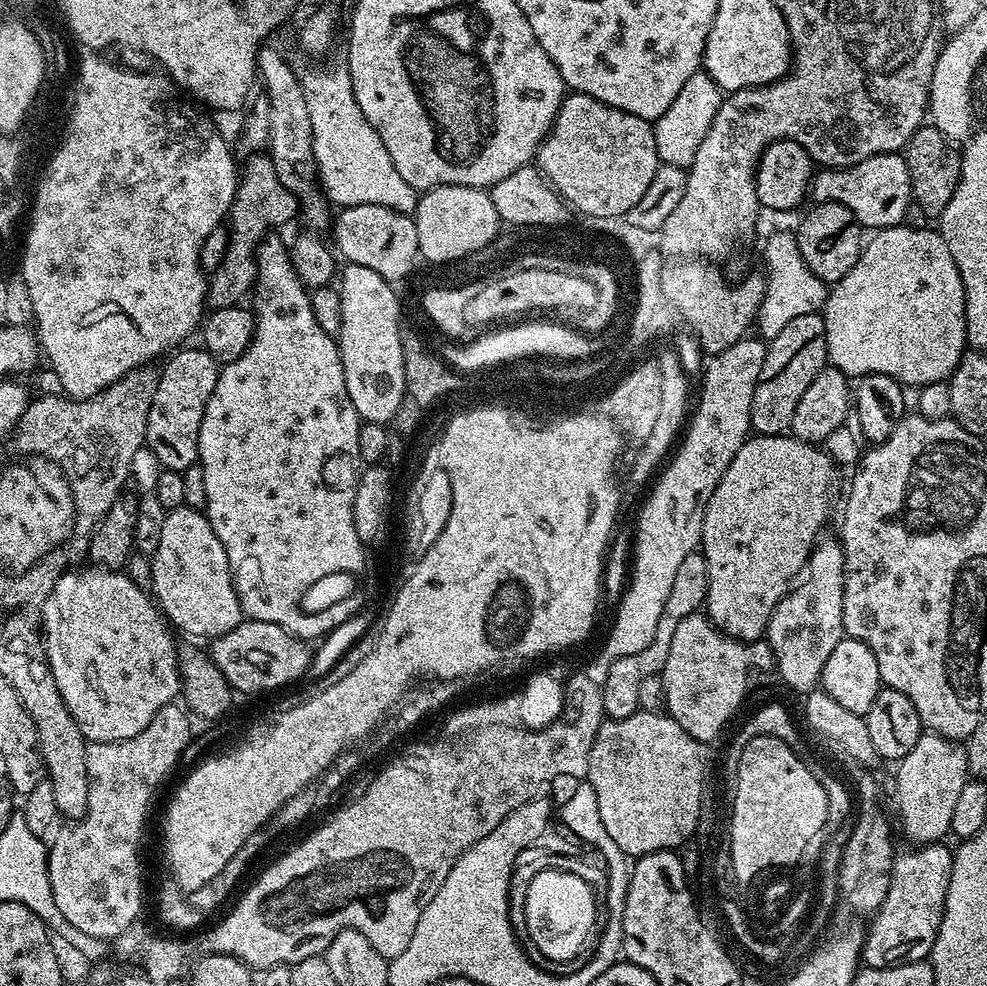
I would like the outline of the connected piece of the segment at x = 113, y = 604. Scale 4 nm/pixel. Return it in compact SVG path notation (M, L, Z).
M95 566L85 567L83 570L68 572L57 577L56 585L52 593L44 600L44 628L42 627L42 643L46 653L48 664L52 667L54 682L74 718L74 722L82 730L85 741L105 744L106 742L118 742L126 738L134 738L134 734L142 734L146 726L162 710L162 706L173 703L181 695L180 665L178 663L178 646L172 642L172 636L168 633L169 625L161 614L149 593L139 589L131 578L120 570L105 570Z

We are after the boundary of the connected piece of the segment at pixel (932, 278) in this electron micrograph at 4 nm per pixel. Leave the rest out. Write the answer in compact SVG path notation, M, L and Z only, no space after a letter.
M897 226L895 228L882 228L875 233L872 241L865 243L860 250L860 257L854 262L854 266L847 274L837 282L831 285L828 293L828 299L825 300L822 309L822 315L825 324L832 326L836 324L844 328L844 336L829 339L828 351L832 357L831 367L842 370L845 376L849 378L859 378L866 374L888 374L899 384L905 386L923 386L926 384L939 384L947 381L952 372L960 365L964 359L966 345L968 344L968 327L966 326L966 294L962 286L962 274L958 274L958 266L954 262L954 254L950 254L950 246L940 237L939 231L931 227L910 228L907 226Z

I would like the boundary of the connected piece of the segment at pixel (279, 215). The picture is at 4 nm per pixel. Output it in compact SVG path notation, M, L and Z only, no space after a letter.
M252 154L247 157L248 165L243 165L242 175L236 185L236 198L230 213L228 249L223 264L211 273L206 284L206 304L209 309L234 307L240 299L249 295L256 283L256 248L269 235L271 224L284 224L297 219L298 201L289 188L282 186L272 165L271 155Z

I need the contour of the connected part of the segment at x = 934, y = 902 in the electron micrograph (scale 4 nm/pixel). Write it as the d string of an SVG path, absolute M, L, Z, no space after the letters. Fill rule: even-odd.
M937 842L913 847L913 852L900 852L892 861L888 893L871 917L864 938L862 960L870 968L889 968L925 959L938 938L944 917L946 894L950 886L953 849Z

